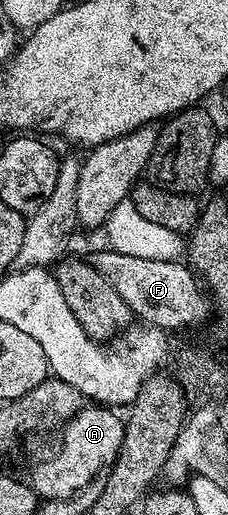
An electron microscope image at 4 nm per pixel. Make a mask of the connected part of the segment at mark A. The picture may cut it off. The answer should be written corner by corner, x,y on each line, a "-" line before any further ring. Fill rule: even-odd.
86,404
60,428
58,438
42,448
33,471
27,475
38,499
69,498
91,485
102,472
108,471
121,451
125,436
125,422
122,415
120,418
117,414
120,413
108,406

